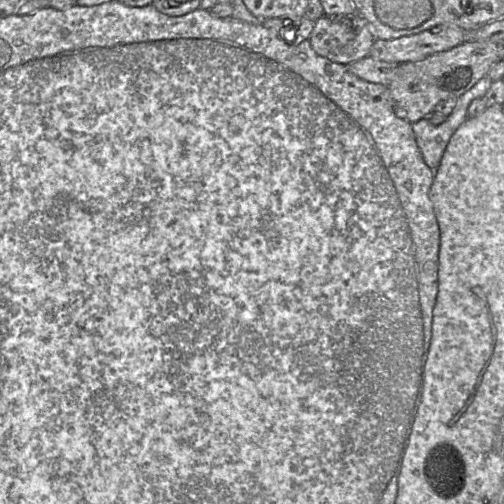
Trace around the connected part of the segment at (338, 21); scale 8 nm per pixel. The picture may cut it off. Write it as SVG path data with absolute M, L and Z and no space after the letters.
M323 15L313 27L309 41L314 51L328 60L349 65L367 57L376 38L370 24L361 15Z

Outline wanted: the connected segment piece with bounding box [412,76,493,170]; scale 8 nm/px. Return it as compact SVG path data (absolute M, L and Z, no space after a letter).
M488 76L480 79L458 98L454 110L440 125L433 125L427 118L412 123L416 143L423 160L432 170L437 169L451 137L467 119L469 104L474 99L483 97L492 83L493 81Z

